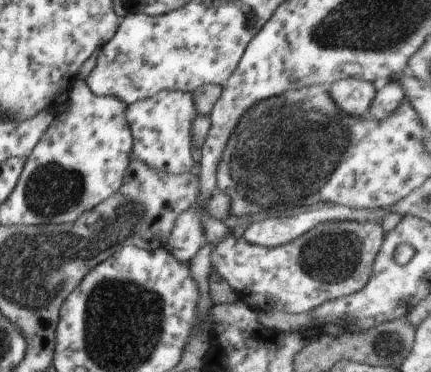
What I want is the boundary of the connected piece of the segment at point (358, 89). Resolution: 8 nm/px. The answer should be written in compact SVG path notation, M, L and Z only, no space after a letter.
M346 78L328 85L328 93L335 106L355 118L367 116L375 91L372 82L356 78Z

